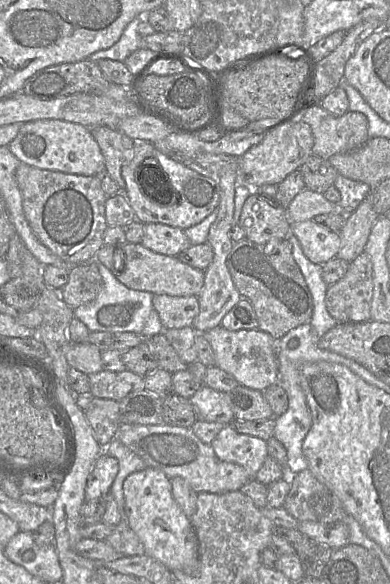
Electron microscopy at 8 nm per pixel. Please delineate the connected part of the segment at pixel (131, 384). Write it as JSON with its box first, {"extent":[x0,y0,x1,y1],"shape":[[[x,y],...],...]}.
{"extent":[88,370,144,401],"shape":[[[101,370],[88,375],[90,394],[96,398],[120,401],[134,390],[144,389],[144,377],[129,370]]]}

